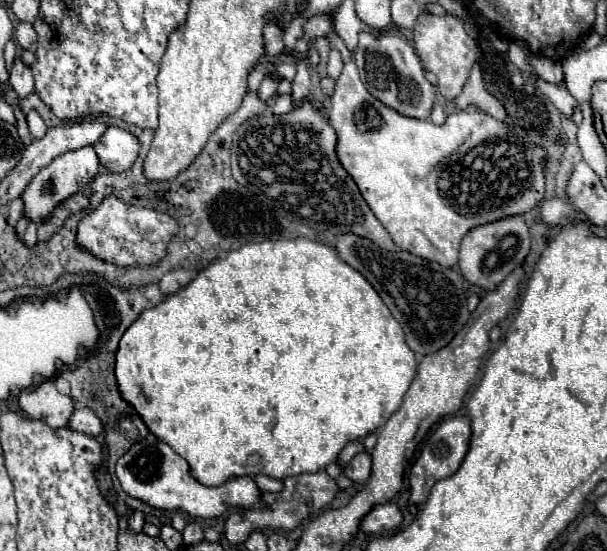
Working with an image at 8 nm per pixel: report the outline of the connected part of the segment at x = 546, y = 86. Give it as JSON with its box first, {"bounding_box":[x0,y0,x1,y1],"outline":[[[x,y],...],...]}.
{"bounding_box":[534,75,578,117],"outline":[[[534,75],[534,81],[536,81],[536,87],[542,91],[542,95],[546,95],[558,111],[562,111],[566,117],[572,117],[572,113],[578,107],[578,103],[568,91],[560,89],[558,85],[552,85],[552,83],[544,81],[544,79],[540,79],[538,75]]]}

